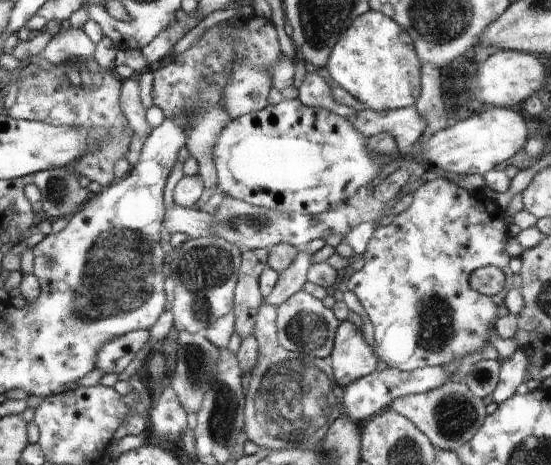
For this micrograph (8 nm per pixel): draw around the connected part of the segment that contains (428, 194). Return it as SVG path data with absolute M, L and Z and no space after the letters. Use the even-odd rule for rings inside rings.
M441 175L426 182L420 186L418 190L413 192L414 202L408 210L398 214L388 226L381 226L376 228L370 238L367 249L363 255L364 267L359 271L351 271L350 274L344 279L346 288L356 294L360 304L364 306L364 310L374 326L374 345L372 346L376 355L386 362L388 367L394 367L401 371L413 371L422 367L446 365L455 358L464 358L471 353L480 353L489 344L488 336L490 331L494 329L495 322L498 318L498 307L504 302L504 297L512 287L513 272L510 270L509 262L510 257L506 250L506 245L510 234L514 233L514 229L507 226L506 211L501 208L492 198L486 196L484 191L475 190L468 192L466 189L459 187L456 183L450 182L444 175ZM482 266L497 266L505 274L505 286L502 291L496 295L487 296L474 291L469 285L469 276Z

